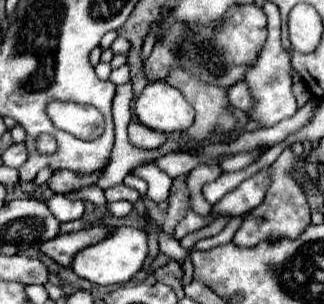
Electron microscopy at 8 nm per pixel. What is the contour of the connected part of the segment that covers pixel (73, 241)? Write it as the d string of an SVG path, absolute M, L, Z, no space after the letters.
M90 226L80 232L58 234L56 238L42 242L40 252L62 266L70 266L70 262L78 250L100 242L104 236L106 236L106 226Z

